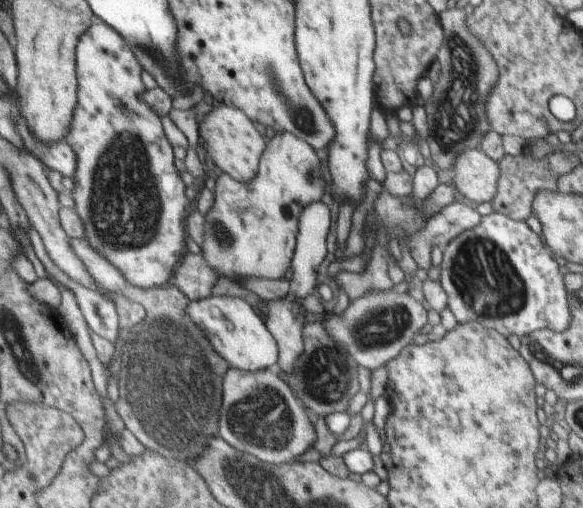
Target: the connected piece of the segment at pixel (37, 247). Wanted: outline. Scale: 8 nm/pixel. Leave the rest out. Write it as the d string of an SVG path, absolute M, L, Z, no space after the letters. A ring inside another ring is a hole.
M30 222L27 223L25 232L33 247L33 252L43 265L45 277L47 276L54 284L70 290L90 331L113 343L118 335L120 316L115 303L104 293L85 288L58 269L51 257L48 257L39 233Z

